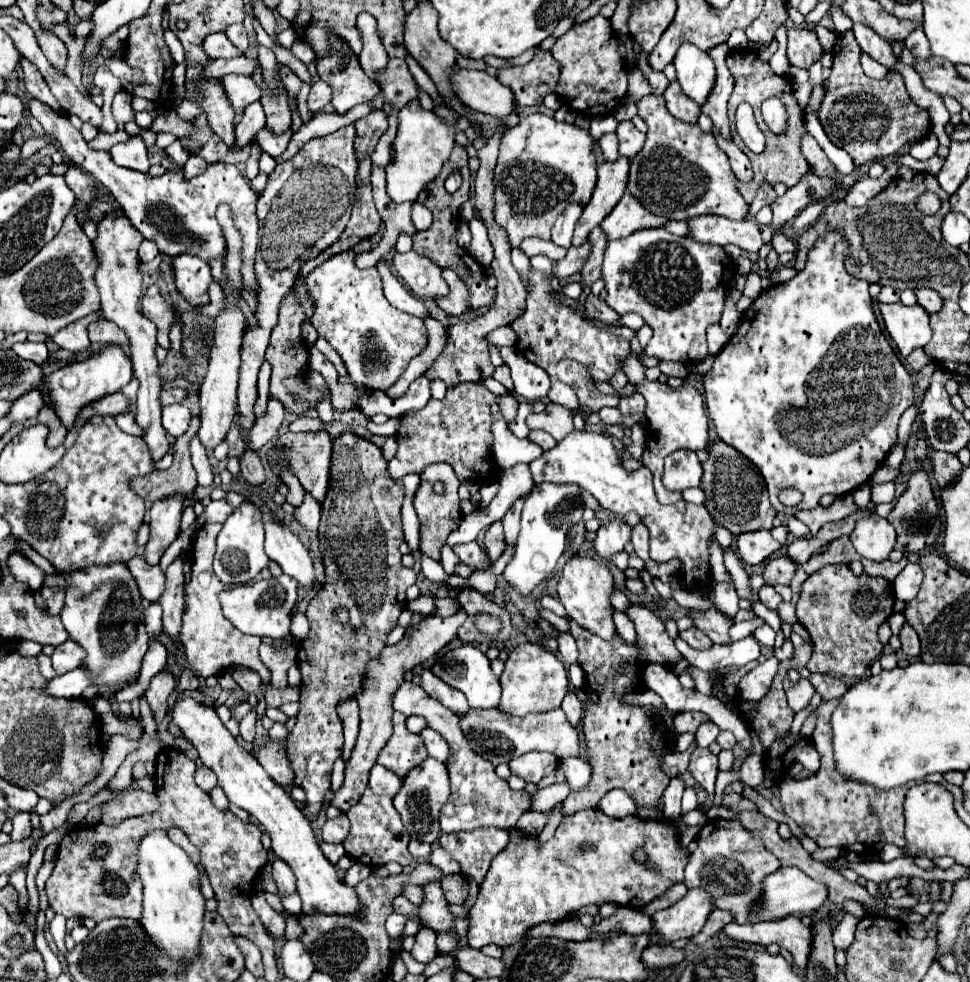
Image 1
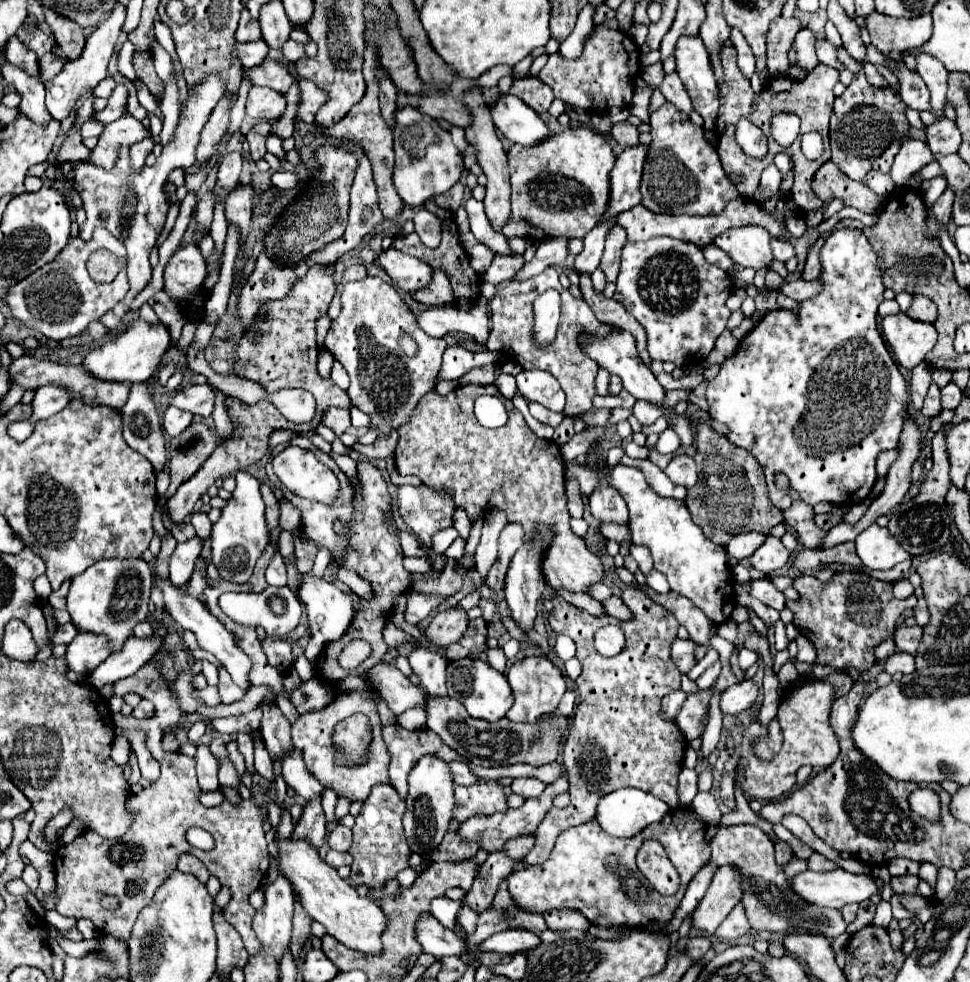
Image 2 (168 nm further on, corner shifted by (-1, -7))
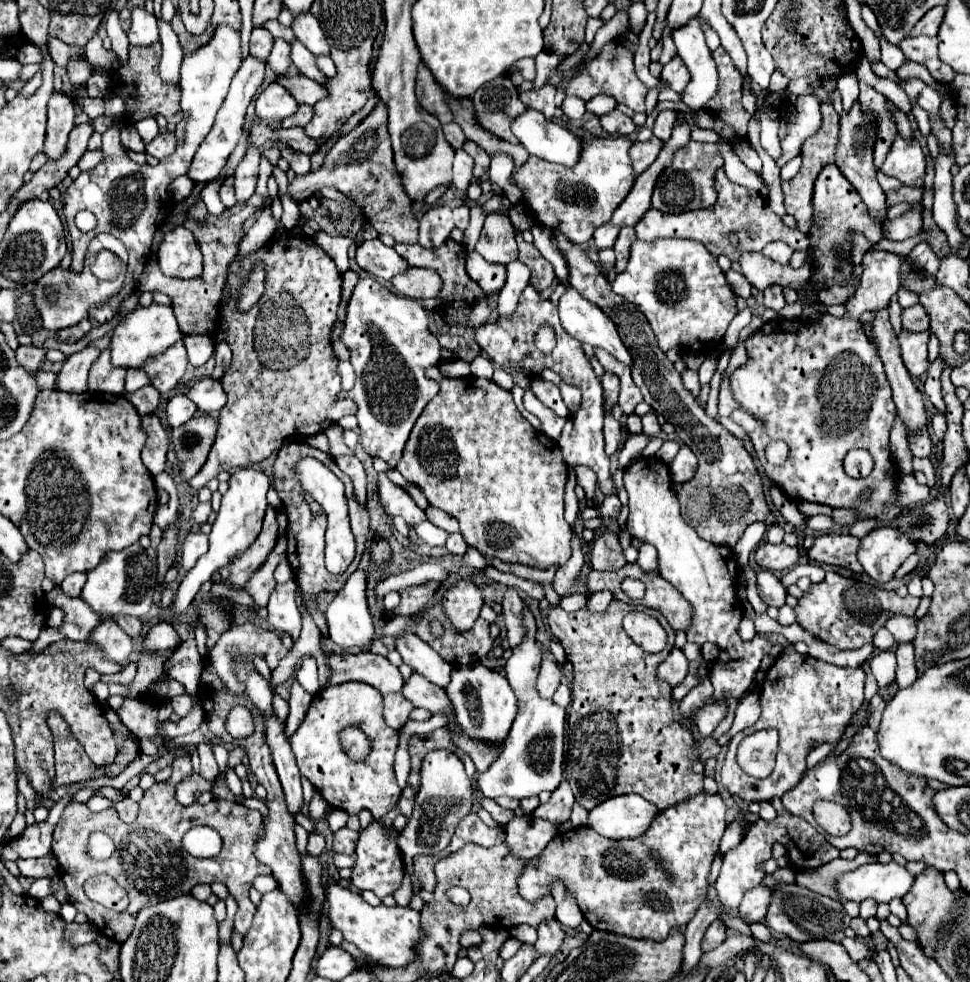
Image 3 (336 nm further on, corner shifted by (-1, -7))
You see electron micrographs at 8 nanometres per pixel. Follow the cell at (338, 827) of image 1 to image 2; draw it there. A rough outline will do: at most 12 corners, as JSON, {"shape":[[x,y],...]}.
{"shape":[[340,823],[328,833],[334,851],[348,851],[352,831]]}

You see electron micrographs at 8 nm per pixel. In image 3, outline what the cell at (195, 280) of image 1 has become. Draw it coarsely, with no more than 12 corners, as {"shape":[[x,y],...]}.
{"shape":[[182,225],[168,231],[158,249],[170,277],[198,277],[202,253]]}

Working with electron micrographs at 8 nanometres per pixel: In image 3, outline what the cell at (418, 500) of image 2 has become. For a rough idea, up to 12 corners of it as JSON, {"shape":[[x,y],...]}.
{"shape":[[378,473],[378,499],[388,515],[408,525],[426,519],[414,499],[386,473]]}

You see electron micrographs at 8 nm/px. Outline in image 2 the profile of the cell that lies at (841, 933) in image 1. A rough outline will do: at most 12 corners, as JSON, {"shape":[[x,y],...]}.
{"shape":[[860,903],[858,915],[846,933],[854,935],[874,919],[874,903]]}

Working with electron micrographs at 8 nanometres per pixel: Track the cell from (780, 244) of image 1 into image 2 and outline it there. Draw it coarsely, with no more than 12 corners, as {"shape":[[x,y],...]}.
{"shape":[[772,239],[772,253],[778,261],[794,257],[790,241]]}

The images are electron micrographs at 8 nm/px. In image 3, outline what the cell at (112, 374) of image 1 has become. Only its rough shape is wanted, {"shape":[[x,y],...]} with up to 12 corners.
{"shape":[[138,305],[114,329],[116,367],[182,339],[170,305]]}

